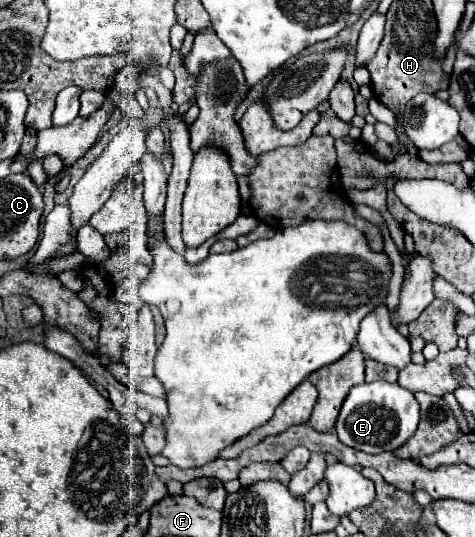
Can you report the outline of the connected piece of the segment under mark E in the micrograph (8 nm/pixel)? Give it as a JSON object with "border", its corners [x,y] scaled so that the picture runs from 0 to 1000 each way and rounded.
{"border":[[[792,708],[779,715],[766,711],[733,730],[716,775],[707,782],[707,808],[720,827],[775,845],[834,838],[876,804],[884,778],[880,767],[884,764],[872,734],[851,726],[846,719],[808,708]]]}

